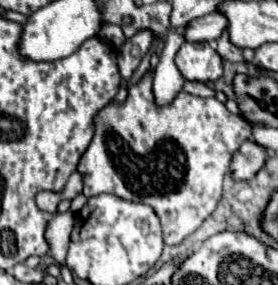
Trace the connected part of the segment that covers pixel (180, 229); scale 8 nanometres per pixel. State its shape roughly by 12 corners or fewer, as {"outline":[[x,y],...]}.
{"outline":[[215,97],[93,119],[83,195],[153,205],[167,245],[215,211],[251,123]]}

